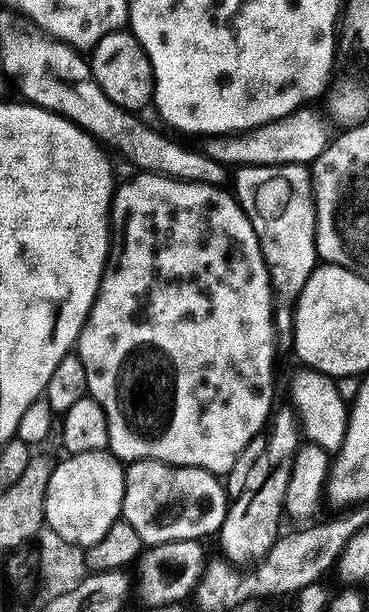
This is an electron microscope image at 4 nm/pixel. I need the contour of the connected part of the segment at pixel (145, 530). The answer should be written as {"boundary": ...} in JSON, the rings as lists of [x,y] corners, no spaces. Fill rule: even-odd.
{"boundary":[[[134,461],[124,470],[122,517],[148,547],[171,541],[200,541],[211,533],[219,534],[229,504],[221,478],[205,469],[167,465],[164,461]]]}

